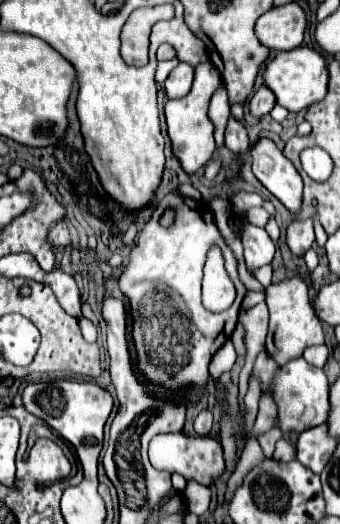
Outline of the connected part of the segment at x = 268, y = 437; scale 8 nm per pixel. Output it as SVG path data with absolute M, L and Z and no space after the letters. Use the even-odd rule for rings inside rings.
M270 430L270 432L264 432L264 434L258 434L256 440L258 444L262 446L262 450L266 452L266 458L272 458L272 452L274 452L274 444L276 440L280 440L282 434L278 430Z

